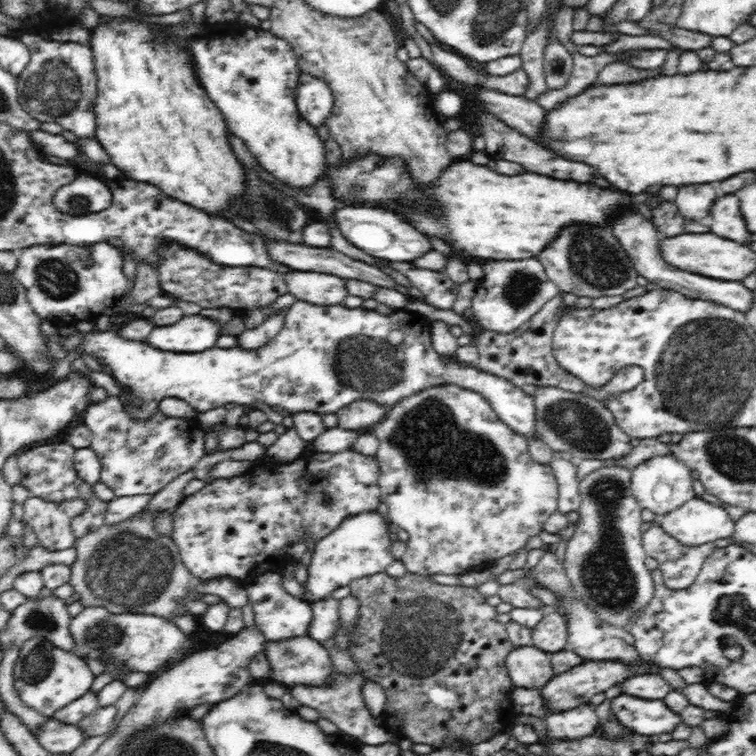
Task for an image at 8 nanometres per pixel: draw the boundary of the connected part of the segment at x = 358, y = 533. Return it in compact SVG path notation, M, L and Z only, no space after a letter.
M377 511L349 516L328 536L316 542L313 553L305 560L308 576L302 586L313 598L322 600L330 597L336 588L348 586L351 580L380 572L386 573L386 568L395 560L392 555L393 541L390 539L389 530L388 524Z

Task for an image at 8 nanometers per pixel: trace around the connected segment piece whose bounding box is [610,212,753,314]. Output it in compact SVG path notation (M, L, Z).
M626 212L622 218L618 218L614 224L610 224L610 230L616 234L616 238L620 240L620 244L628 252L630 260L634 262L636 273L648 279L649 282L656 283L661 289L674 290L690 298L700 298L712 303L722 304L734 311L744 312L744 314L750 311L753 304L753 292L748 290L741 281L728 282L704 278L704 276L698 276L698 274L682 272L678 268L670 268L670 265L660 257L662 235L657 231L654 224L643 216L640 216L640 214L634 214L634 212L628 214Z

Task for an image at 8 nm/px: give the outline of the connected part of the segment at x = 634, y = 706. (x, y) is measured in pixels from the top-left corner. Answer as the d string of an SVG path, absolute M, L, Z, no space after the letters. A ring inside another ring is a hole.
M621 693L608 704L620 724L646 737L671 734L681 722L679 714L670 710L663 700L644 700Z

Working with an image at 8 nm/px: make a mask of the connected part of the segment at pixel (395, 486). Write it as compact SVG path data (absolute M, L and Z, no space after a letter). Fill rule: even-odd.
M441 385L418 392L418 395L408 396L404 400L400 400L398 404L394 404L394 408L388 412L388 416L374 426L371 434L379 440L379 447L374 457L378 461L378 484L382 491L381 500L388 507L387 516L390 517L393 525L408 532L406 551L400 558L408 573L426 577L431 574L458 575L464 571L480 568L482 564L495 561L507 554L512 555L516 550L526 546L529 536L537 535L542 530L550 514L558 511L558 483L552 467L536 462L529 453L526 437L514 432L507 424L504 424L490 403L474 391L460 389L454 385Z

